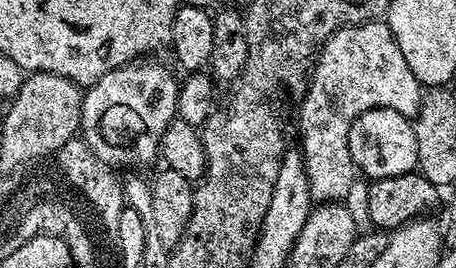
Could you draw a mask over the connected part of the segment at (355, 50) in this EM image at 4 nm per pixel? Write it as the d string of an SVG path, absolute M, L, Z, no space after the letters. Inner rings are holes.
M386 21L343 26L331 35L314 59L307 95L297 111L297 142L303 152L312 199L319 204L338 202L349 192L353 163L347 137L357 116L378 106L414 116L419 113L424 93L425 88L405 64Z

